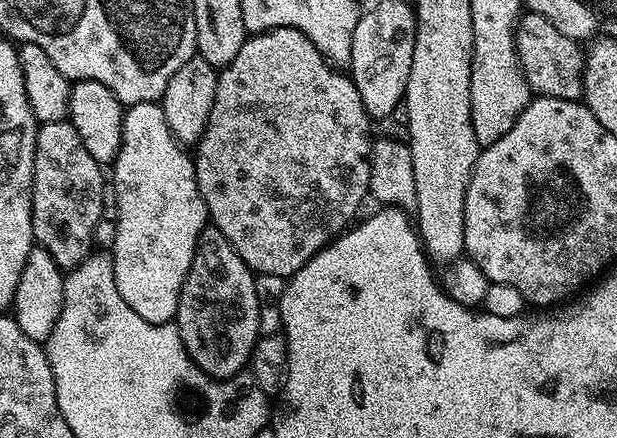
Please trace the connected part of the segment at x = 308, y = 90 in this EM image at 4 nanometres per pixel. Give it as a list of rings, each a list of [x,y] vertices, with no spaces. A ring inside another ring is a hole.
[[[277,27],[271,31],[251,34],[244,41],[244,45],[240,45],[240,53],[232,57],[227,67],[219,70],[212,113],[208,117],[206,132],[197,143],[196,154],[193,156],[194,176],[198,182],[200,197],[206,206],[209,222],[216,229],[220,229],[224,237],[228,237],[228,245],[232,245],[232,249],[240,253],[240,257],[249,265],[251,271],[258,275],[295,275],[311,257],[355,222],[354,214],[361,209],[362,202],[371,194],[369,175],[372,120],[366,114],[364,101],[360,101],[360,93],[354,80],[349,74],[342,72],[341,75],[338,71],[341,70],[327,63],[325,57],[316,49],[316,45],[312,45],[312,41],[308,41],[304,33],[291,27]]]

